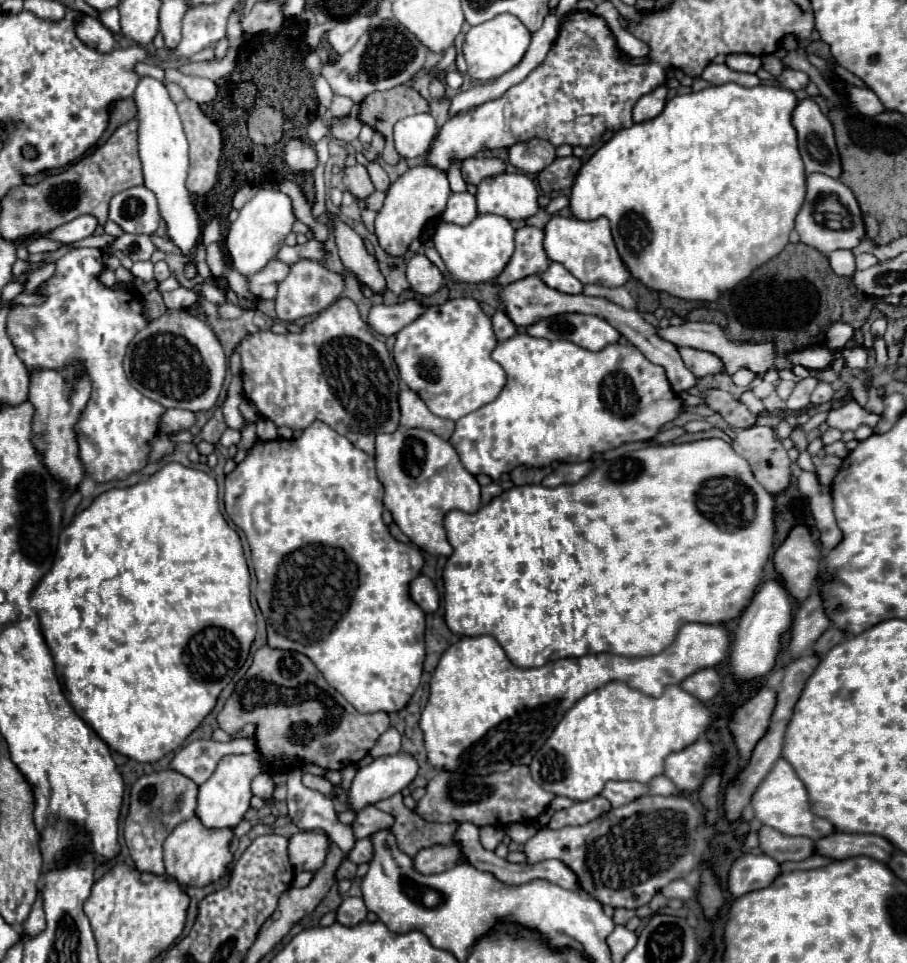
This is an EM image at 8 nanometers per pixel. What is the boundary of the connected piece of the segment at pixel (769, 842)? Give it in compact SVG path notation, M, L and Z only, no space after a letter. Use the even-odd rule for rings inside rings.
M765 825L759 829L759 849L779 863L803 861L815 853L809 837L787 837Z

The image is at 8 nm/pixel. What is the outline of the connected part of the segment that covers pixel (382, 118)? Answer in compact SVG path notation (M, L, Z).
M401 85L393 87L389 91L377 91L369 97L363 99L361 103L361 113L359 119L361 123L371 125L373 129L381 131L387 139L385 151L383 151L383 161L395 165L399 161L399 153L393 147L393 125L407 115L413 113L423 113L429 111L427 101L411 87L411 85Z

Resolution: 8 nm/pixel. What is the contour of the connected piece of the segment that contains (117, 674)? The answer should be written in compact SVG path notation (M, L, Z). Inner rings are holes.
M167 463L163 469L153 473L149 479L125 489L109 489L93 499L93 503L77 513L73 521L61 531L59 549L51 571L37 583L31 595L31 607L39 615L43 637L55 659L55 673L65 691L67 701L75 713L109 745L109 749L123 753L135 761L151 763L173 749L177 749L187 735L205 719L215 707L219 693L231 681L231 677L245 663L249 647L255 639L255 611L251 605L251 575L245 563L243 547L235 529L227 525L217 507L217 483L205 471L185 467L181 463Z

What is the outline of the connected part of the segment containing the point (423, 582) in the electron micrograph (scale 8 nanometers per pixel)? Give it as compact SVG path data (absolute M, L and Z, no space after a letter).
M419 575L417 579L413 579L409 595L425 613L433 613L439 607L439 593L437 593L433 581L425 575Z

